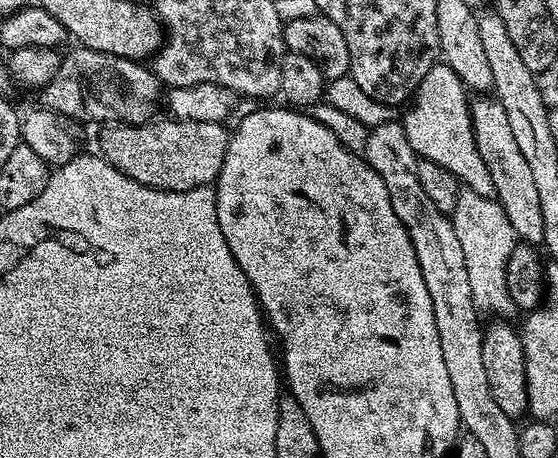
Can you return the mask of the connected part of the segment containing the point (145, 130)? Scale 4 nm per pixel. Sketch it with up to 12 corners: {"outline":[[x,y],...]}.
{"outline":[[106,123],[100,155],[148,188],[212,185],[230,129]]}

